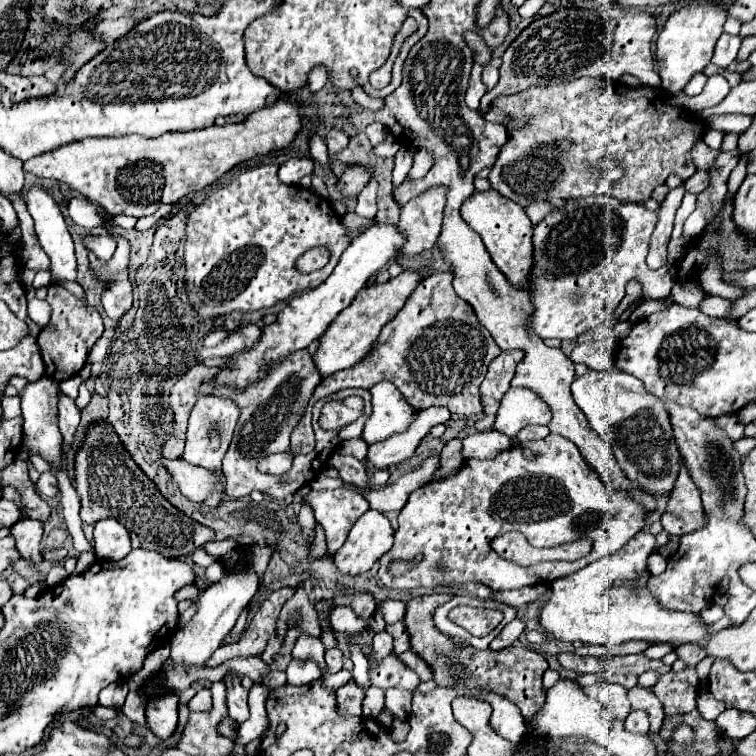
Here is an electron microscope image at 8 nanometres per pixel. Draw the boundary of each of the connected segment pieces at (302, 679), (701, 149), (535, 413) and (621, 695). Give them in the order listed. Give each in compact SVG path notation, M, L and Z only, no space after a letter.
M292 660L286 670L290 684L306 684L322 678L322 670L314 660Z
M700 138L700 140L696 140L696 144L692 146L690 156L692 156L696 168L700 168L700 170L710 170L710 164L714 164L714 160L716 160L716 156L718 156L718 150L706 148L703 139Z
M510 388L500 402L494 430L512 438L530 424L548 422L550 410L546 408L546 404L542 404L542 400L538 400L538 396L534 396L534 392L526 392L524 388Z
M602 682L600 690L598 690L598 702L602 706L606 706L608 710L612 710L612 714L616 716L616 720L624 722L626 716L632 712L630 708L630 700L626 696L626 688L614 682Z

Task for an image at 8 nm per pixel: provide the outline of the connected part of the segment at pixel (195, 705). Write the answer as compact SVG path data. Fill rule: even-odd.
M208 690L198 692L192 700L190 700L190 710L192 712L202 712L202 710L210 710L212 708L212 696Z

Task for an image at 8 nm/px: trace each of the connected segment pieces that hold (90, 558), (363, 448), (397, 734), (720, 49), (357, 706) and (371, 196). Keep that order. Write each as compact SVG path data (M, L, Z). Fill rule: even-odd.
M93 550L82 552L77 560L76 571L78 573L85 572L96 561L96 556Z
M356 438L356 440L346 440L346 442L340 446L340 450L338 450L338 452L342 452L342 454L350 454L350 456L354 456L356 460L366 462L368 444L366 444L362 438Z
M396 718L396 720L392 722L392 728L390 728L390 734L392 734L392 738L394 738L394 740L402 742L402 740L406 738L406 732L408 732L408 728L410 728L408 720L400 720L400 718Z
M722 34L722 36L718 38L718 44L716 44L716 50L714 50L712 64L716 64L716 66L720 66L722 70L726 70L726 66L730 66L730 64L736 60L740 42L742 42L740 36Z
M354 678L348 684L340 686L336 692L338 692L338 708L342 708L342 714L362 716L362 700L366 692L354 682Z
M370 180L366 188L358 194L358 204L356 204L356 214L364 218L374 218L376 216L376 190L378 190L378 180Z

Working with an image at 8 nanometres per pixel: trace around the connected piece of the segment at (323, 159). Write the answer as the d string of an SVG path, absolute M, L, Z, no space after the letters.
M312 134L310 138L310 154L316 162L328 166L328 148L326 148L326 142L320 138L320 134Z

